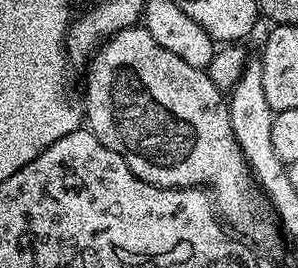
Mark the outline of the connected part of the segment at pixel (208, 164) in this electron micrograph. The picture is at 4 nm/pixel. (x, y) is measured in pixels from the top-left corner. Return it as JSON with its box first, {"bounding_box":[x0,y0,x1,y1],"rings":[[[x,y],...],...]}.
{"bounding_box":[83,24,275,243],"rings":[[[141,24],[128,26],[126,30],[112,34],[107,41],[102,42],[88,63],[88,70],[89,79],[85,82],[83,101],[83,118],[87,129],[100,142],[107,144],[111,152],[119,152],[137,178],[156,186],[208,188],[218,215],[238,235],[254,243],[272,236],[275,218],[269,200],[257,185],[253,171],[249,169],[235,140],[226,95],[215,88],[205,70],[191,68],[191,64],[179,60],[179,56],[167,52],[167,48],[151,40],[151,32],[147,32]]]}

